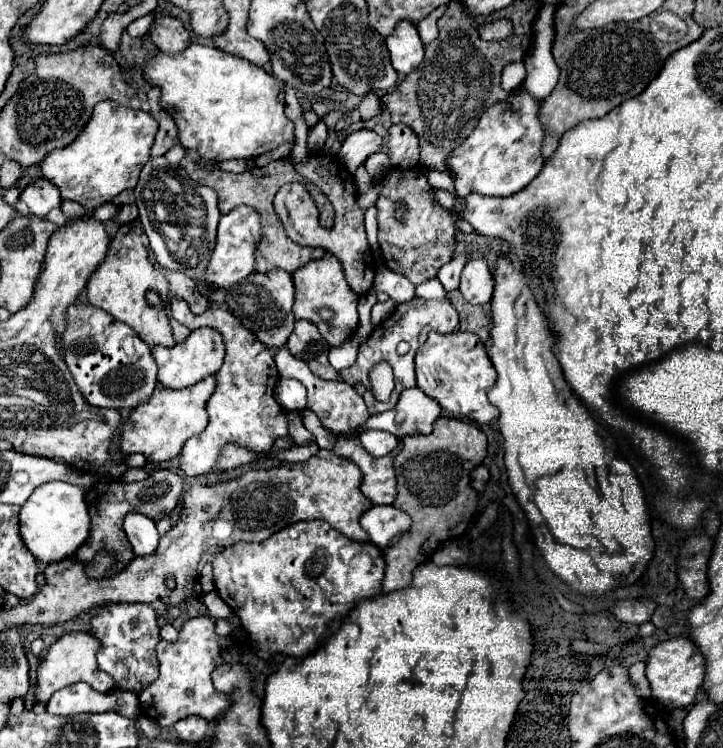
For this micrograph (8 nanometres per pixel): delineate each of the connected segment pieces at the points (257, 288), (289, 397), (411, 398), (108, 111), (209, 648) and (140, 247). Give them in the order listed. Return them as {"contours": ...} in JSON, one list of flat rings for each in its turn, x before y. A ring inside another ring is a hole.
{"contours":[[[272,270,268,274,254,272,242,282,236,282,228,288,226,304,230,312,242,320,242,324,256,334,260,342,264,342,270,348,280,348,286,344,288,336,294,330,294,314,292,314,292,302,294,302,294,282,292,276,284,270]],[[280,378,276,384,276,402,284,406,284,410,304,410,306,408,306,388,298,380]],[[408,388,402,392,398,404,392,410,370,416,368,422,354,434,362,434,364,430,384,430,396,438,430,434,436,418,440,418,440,412,442,408,434,398,428,398,420,388]],[[104,100,94,106,90,122,70,146,50,152,40,162,42,176,60,188,62,198,80,200,86,210,98,208,122,190,136,186,140,170,152,158,150,150,156,132,158,122,148,112,124,108,112,100]],[[206,616,186,620,186,624,180,630,180,638,172,644,160,640,156,650,160,660,160,676,146,690,140,692,140,704,142,710,152,712,152,718,156,718,158,724,164,728,192,714,208,720,218,718,230,706,232,700,230,694,222,694,214,688,210,674,214,672,216,666,222,666,224,662,250,664,252,660,258,658,250,636,246,636,240,642,234,636,218,636,214,632,214,622],[202,684,204,684,204,696,202,696]],[[140,220,122,224,112,238,112,246,108,250,102,266,88,278,88,300,90,304,106,310,116,320,126,322,134,328,134,332,150,346,174,346,182,342,190,330,186,326,178,326,178,334,172,332,170,324,170,282,152,260,148,252,148,236,140,226]]]}

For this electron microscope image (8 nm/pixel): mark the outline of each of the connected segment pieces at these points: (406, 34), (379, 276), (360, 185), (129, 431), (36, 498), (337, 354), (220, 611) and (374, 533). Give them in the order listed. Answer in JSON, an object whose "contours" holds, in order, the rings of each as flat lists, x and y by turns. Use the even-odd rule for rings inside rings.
{"contours":[[[400,22,396,30,386,38,392,66,398,74,406,76,420,66,424,58,424,46,418,38,416,26,410,22]],[[385,265,376,268,373,288,376,292,386,292,396,304,414,298,414,286,404,276,396,274]],[[360,165,356,170,357,171,354,175,355,186,357,187,358,191,366,190,366,188,372,185,371,177,368,172,366,172,364,165]],[[216,374,182,390,168,390,164,386,158,386,152,398,136,406,132,410,132,418,122,426,122,440,120,440,122,452,124,454,140,452,146,456,146,460,156,464,176,458,188,438,204,432,208,424,206,402,212,396,214,386,216,386]],[[48,482,42,484,24,504,20,510,20,536,24,540,24,544,28,546,28,550,34,554,36,560,44,562,44,564,52,564,52,562,60,562,64,558,70,558,88,538,88,504,84,502,84,494,90,488,80,488,74,484,66,484,66,482]],[[350,338,344,346,340,348,332,348,328,358,330,358,330,364,336,372,340,372,342,368,348,368,356,362,356,354,358,354,358,340,356,338]],[[216,590,202,594,198,600,200,600,200,604,208,610,208,614,210,614,212,618,216,618,216,620,218,620,218,618,230,618,230,616,234,616,232,608,222,602,222,598,216,594]],[[372,506,362,514,360,524,378,548,386,548,392,538,404,534,404,530,412,526,412,520,408,518,408,514,396,510,394,506]]]}

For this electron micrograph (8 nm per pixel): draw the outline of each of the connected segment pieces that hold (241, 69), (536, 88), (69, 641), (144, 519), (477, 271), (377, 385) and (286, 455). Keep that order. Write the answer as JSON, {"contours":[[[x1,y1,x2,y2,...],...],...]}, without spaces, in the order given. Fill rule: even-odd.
{"contours":[[[190,44,178,56,158,54,146,60,144,78,162,88,160,106,172,108,182,146,198,150,202,158,248,160,294,138,294,122,286,116,280,80,220,48]],[[544,4,534,20,534,48,530,56,524,58,526,80,522,86,534,98,546,98,552,88,558,84,558,66,552,58,552,42,554,42,554,12,556,4]],[[68,632,60,640,56,640,46,650,44,660,38,668,38,684,36,684,36,692,34,692,36,700,48,702,48,698,56,690,70,686,70,684,76,684,76,682,86,682,98,692,110,692,116,686,116,682,110,674,104,674,98,670,98,664,96,664,96,652,98,650,100,650,100,640,96,636,92,636,90,632]],[[136,512,126,514,124,532,126,532,128,542,132,544,132,550,136,556,154,554,160,536,158,536,158,530,156,530,156,524,152,522,152,518,148,518,146,514,136,514]],[[470,260,462,270,460,292,470,304,486,304,492,298,492,270,484,260]],[[380,362,372,368,370,372,370,384,372,384,372,392,380,402,388,402,390,394,394,390,394,380,392,380,392,368,386,362]],[[310,444,310,446,292,446,290,450,278,452,276,458,284,460,284,462,304,462,310,456,314,456,316,452,318,452,318,446,316,444]]]}

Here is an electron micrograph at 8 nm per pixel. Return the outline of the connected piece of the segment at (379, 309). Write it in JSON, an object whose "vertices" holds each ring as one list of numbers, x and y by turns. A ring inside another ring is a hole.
{"vertices":[[392,300,388,302,378,302,374,308,372,308,372,322,374,324,380,324,384,318,388,318,388,314,392,314,392,310,396,308,396,304]]}

